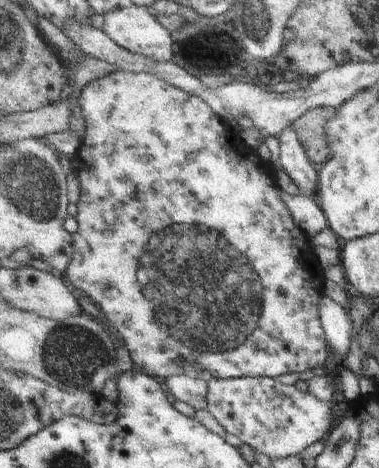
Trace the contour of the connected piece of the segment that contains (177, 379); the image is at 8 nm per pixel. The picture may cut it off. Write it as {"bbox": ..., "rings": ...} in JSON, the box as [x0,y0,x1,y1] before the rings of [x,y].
{"bbox":[163,374,209,410],"rings":[[[180,374],[170,376],[163,382],[167,384],[171,394],[173,394],[177,400],[193,406],[195,410],[207,410],[209,386],[205,380]]]}

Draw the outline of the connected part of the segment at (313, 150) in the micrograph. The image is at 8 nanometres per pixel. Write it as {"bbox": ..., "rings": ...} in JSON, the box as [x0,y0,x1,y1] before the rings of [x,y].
{"bbox":[291,107,337,168],"rings":[[[317,107],[309,110],[307,114],[304,114],[291,124],[297,138],[305,148],[307,156],[317,168],[324,165],[331,157],[326,129],[329,120],[333,120],[335,116],[337,116],[337,109]]]}

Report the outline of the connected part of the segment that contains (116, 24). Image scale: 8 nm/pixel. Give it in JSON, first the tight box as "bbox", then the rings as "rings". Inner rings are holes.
{"bbox":[102,3,173,62],"rings":[[[125,3],[123,8],[102,16],[102,29],[125,50],[153,58],[157,62],[169,62],[173,58],[173,38],[171,32],[153,16],[147,7]]]}

